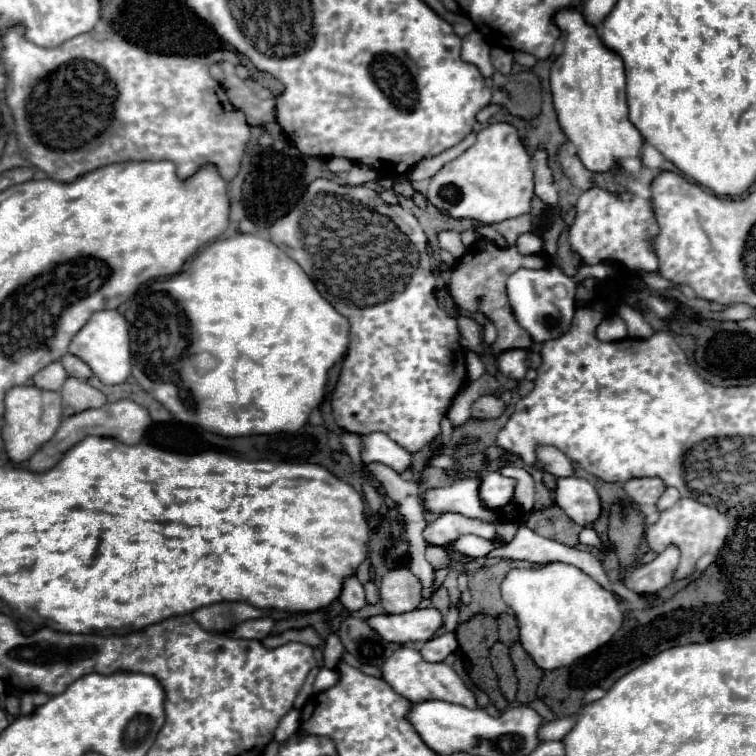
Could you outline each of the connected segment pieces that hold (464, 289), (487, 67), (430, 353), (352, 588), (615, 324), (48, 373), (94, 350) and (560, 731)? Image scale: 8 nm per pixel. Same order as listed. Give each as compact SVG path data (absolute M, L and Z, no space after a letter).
M529 213L521 215L521 217L515 217L515 219L507 219L507 221L501 221L499 225L495 225L495 229L505 237L507 241L507 247L499 247L493 239L487 239L487 237L481 237L479 241L475 241L467 253L457 259L457 263L453 265L451 269L451 279L449 279L449 293L453 297L453 301L467 309L467 311L481 311L485 313L497 327L497 341L495 341L495 349L501 353L501 351L509 351L509 349L529 349L533 339L529 337L529 333L517 323L515 315L513 315L513 309L507 301L507 293L505 293L505 281L507 277L521 269L521 267L531 267L531 269L545 269L549 267L549 259L541 253L535 253L535 255L521 255L517 251L517 239L523 235L523 233L531 233L535 231L533 227L533 217Z
M473 31L471 35L463 37L461 59L465 59L467 63L473 63L483 77L491 77L495 73L491 63L491 47L487 45L487 41L479 31Z
M317 179L309 185L309 189L305 191L305 195L301 197L301 201L293 207L293 211L285 217L281 217L279 221L273 223L271 227L271 241L283 249L295 263L301 265L301 269L309 275L309 279L315 283L315 287L319 289L319 293L341 313L347 317L349 321L349 353L347 359L343 363L341 369L341 377L335 385L335 391L331 395L331 407L333 407L333 417L337 421L339 427L343 427L349 433L357 433L357 435L367 435L367 433L375 433L381 431L385 435L389 435L393 441L397 441L401 447L405 447L407 451L415 453L421 451L423 447L427 447L435 437L439 437L441 433L441 419L449 413L449 407L453 405L455 397L459 395L459 391L465 387L467 381L467 365L465 365L465 355L463 349L459 345L461 333L457 327L457 319L451 317L437 301L435 295L435 275L429 269L427 261L427 237L419 225L419 221L415 219L415 215L411 215L409 211L405 211L399 205L385 205L381 203L379 195L369 189L369 187L345 187L339 185L335 181L327 181L327 179Z
M351 577L351 579L347 579L347 581L345 581L339 601L341 601L341 603L343 603L343 607L345 607L345 609L349 609L349 611L359 611L359 609L363 609L363 607L367 605L363 585L359 583L359 579L357 579L357 577Z
M611 317L605 319L599 327L597 327L597 337L601 341L621 341L627 337L627 325L621 317Z
M51 363L33 377L33 383L43 391L59 391L65 379L67 379L67 371L61 367L61 363Z
M97 311L91 315L87 325L73 337L69 353L83 359L91 371L105 383L123 383L131 373L131 349L129 349L129 329L127 321L119 311Z
M561 717L557 721L545 723L539 731L539 737L543 741L553 741L553 739L563 739L565 735L569 735L569 731L575 727L575 719L573 717Z

